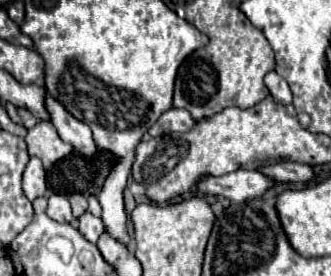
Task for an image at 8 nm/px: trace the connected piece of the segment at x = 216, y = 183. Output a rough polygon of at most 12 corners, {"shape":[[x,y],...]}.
{"shape":[[258,170],[202,176],[196,190],[244,202],[274,182]]}

